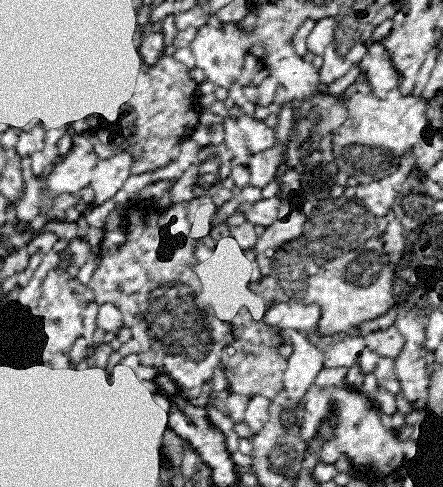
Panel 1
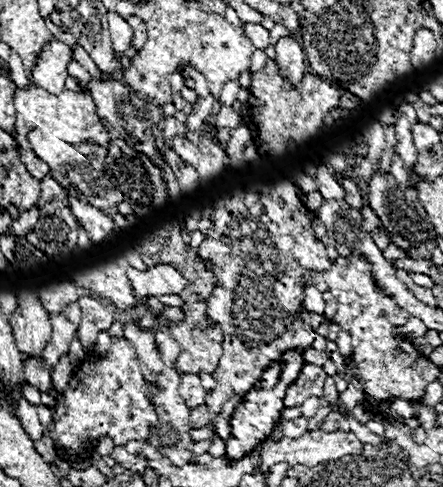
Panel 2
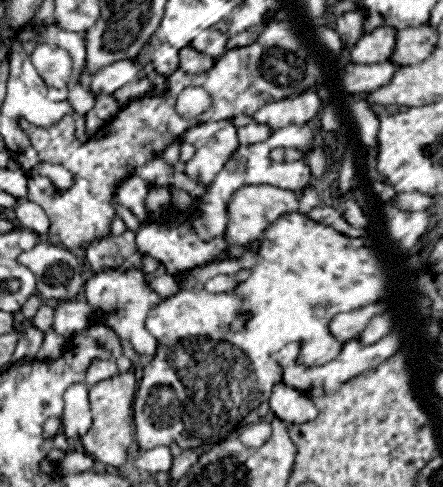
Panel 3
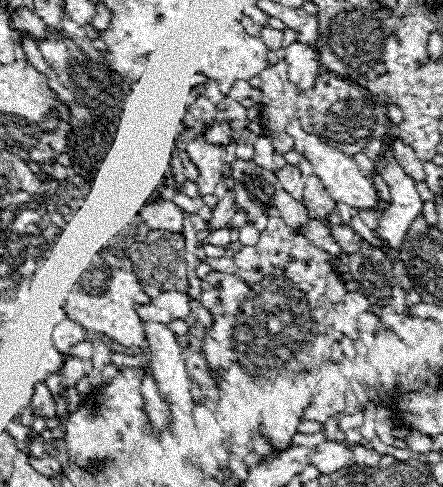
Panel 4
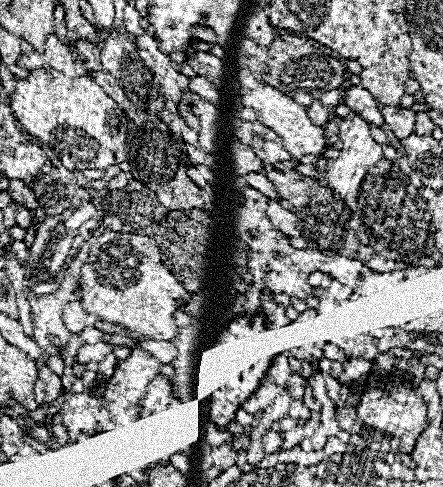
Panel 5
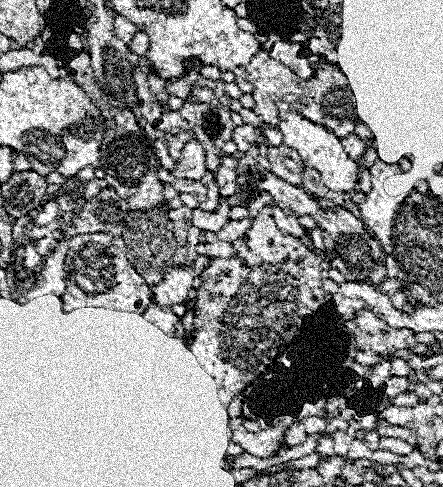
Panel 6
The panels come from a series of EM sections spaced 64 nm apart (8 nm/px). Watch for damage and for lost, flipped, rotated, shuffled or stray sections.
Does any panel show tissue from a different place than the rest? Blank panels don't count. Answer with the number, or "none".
3

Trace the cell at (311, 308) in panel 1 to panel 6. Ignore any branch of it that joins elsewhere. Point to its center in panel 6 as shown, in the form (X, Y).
(174, 289)

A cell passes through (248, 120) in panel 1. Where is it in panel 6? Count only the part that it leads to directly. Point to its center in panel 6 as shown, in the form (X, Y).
(193, 166)

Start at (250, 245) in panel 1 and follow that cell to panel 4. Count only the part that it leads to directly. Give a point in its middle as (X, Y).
(222, 214)

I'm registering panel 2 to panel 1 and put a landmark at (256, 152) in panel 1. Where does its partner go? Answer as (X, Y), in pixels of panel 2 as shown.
(192, 162)

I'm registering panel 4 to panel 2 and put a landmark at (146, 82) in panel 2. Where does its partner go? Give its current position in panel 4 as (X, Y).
(114, 60)

